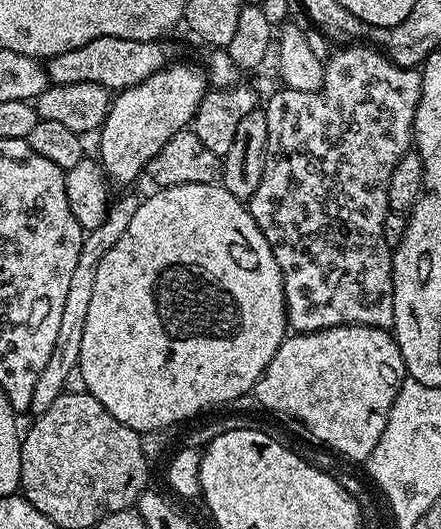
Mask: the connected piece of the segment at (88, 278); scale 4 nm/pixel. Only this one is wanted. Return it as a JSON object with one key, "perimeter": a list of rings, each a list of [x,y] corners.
{"perimeter":[[[124,195],[120,200],[113,202],[108,209],[108,215],[90,232],[87,232],[82,241],[82,253],[78,253],[78,266],[74,268],[74,274],[70,280],[70,289],[66,293],[66,306],[62,309],[62,322],[58,324],[58,337],[54,341],[54,349],[50,349],[50,361],[46,361],[46,369],[42,369],[42,377],[38,377],[38,383],[34,385],[34,393],[30,397],[28,411],[33,416],[46,413],[50,405],[59,395],[65,394],[64,382],[66,373],[74,369],[80,362],[82,353],[82,332],[86,329],[86,313],[90,313],[90,297],[94,297],[94,281],[98,273],[98,265],[102,265],[102,257],[114,245],[118,245],[118,237],[126,233],[126,225],[130,225],[130,217],[138,213],[138,205],[142,202],[141,196]]]}

